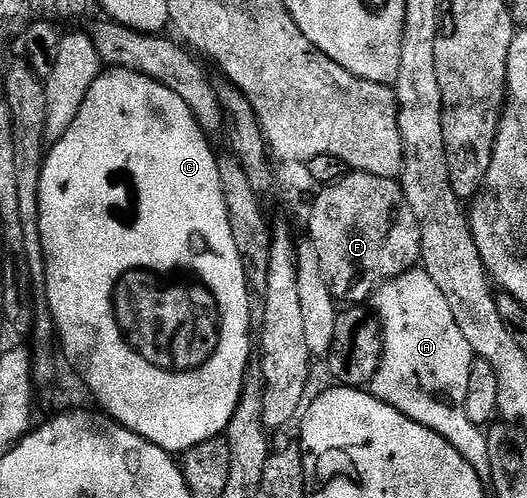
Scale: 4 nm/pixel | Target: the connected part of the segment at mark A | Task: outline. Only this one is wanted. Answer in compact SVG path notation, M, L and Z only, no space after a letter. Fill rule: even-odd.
M424 270L404 272L402 276L388 280L377 291L371 301L371 308L381 323L382 334L381 361L371 383L373 396L411 418L411 422L419 422L419 426L427 426L427 430L442 436L451 446L455 446L455 450L459 450L459 454L463 454L463 458L467 458L482 482L488 481L491 474L489 437L474 424L465 408L475 357L467 338L463 338L463 330L459 330L455 323L451 306L447 306L447 298L443 298L439 286L431 282Z

